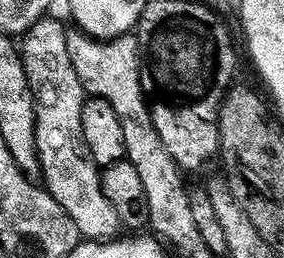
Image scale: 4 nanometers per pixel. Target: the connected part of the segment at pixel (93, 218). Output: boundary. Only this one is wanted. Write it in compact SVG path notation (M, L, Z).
M42 17L36 20L31 27L28 27L22 36L21 54L23 57L23 68L25 77L31 86L31 95L35 98L35 140L37 141L37 153L39 154L39 170L42 182L47 188L47 192L73 217L73 225L77 225L80 236L87 241L106 241L114 239L120 234L121 220L117 209L109 205L109 197L101 189L100 164L93 161L89 149L83 140L85 124L83 124L83 99L85 92L83 82L74 72L73 65L70 64L69 54L65 43L65 27L55 19Z

